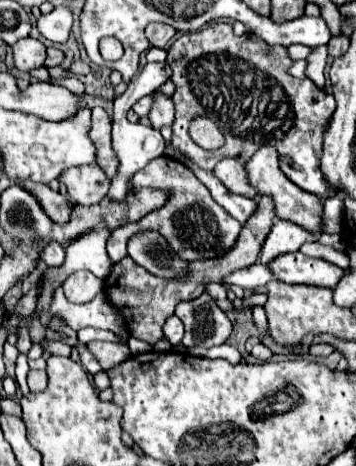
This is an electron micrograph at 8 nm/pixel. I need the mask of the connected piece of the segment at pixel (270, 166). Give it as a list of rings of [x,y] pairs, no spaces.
[[[260,147],[246,163],[246,167],[248,167],[250,183],[254,183],[254,187],[258,189],[258,195],[270,195],[274,199],[280,219],[290,219],[302,227],[308,227],[308,231],[312,233],[322,233],[322,213],[324,213],[322,199],[314,195],[306,195],[306,191],[302,191],[300,187],[294,187],[294,183],[286,179],[286,175],[278,165],[278,153],[274,147]]]

